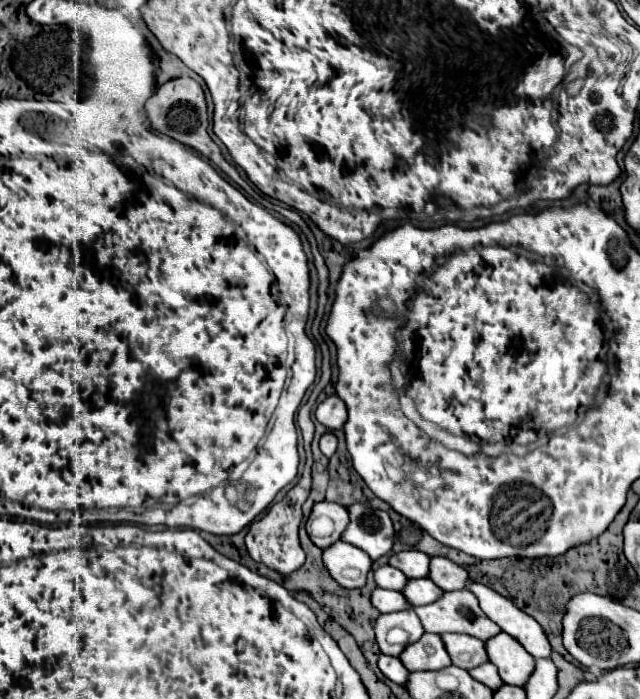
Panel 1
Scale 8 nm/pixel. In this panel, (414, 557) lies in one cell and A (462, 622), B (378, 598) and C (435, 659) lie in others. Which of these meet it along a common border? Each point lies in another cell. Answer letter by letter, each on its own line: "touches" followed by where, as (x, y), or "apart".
A: apart
B: apart
C: apart

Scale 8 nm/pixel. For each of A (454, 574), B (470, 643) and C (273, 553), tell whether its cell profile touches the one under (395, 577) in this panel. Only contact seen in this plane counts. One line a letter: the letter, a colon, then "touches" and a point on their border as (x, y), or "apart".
A: apart
B: apart
C: apart

